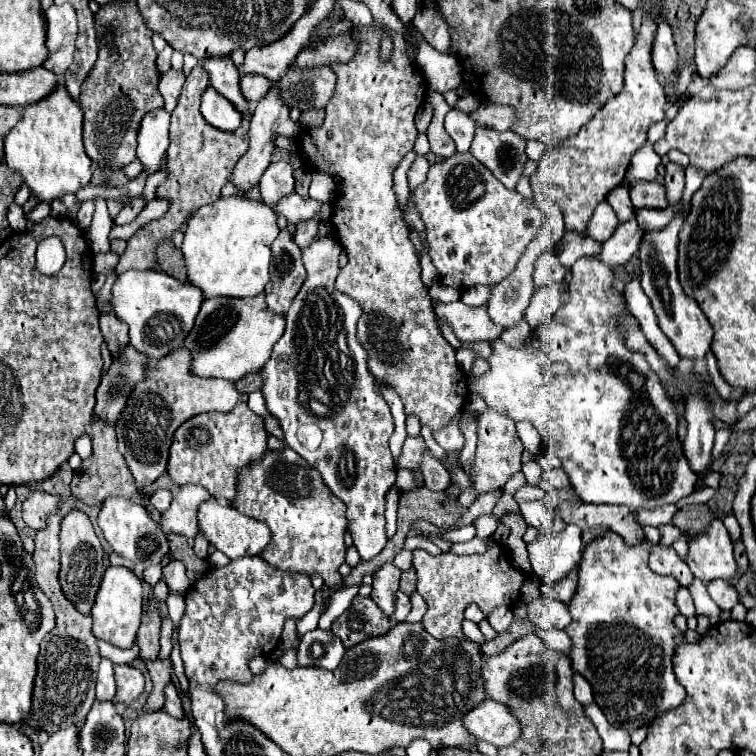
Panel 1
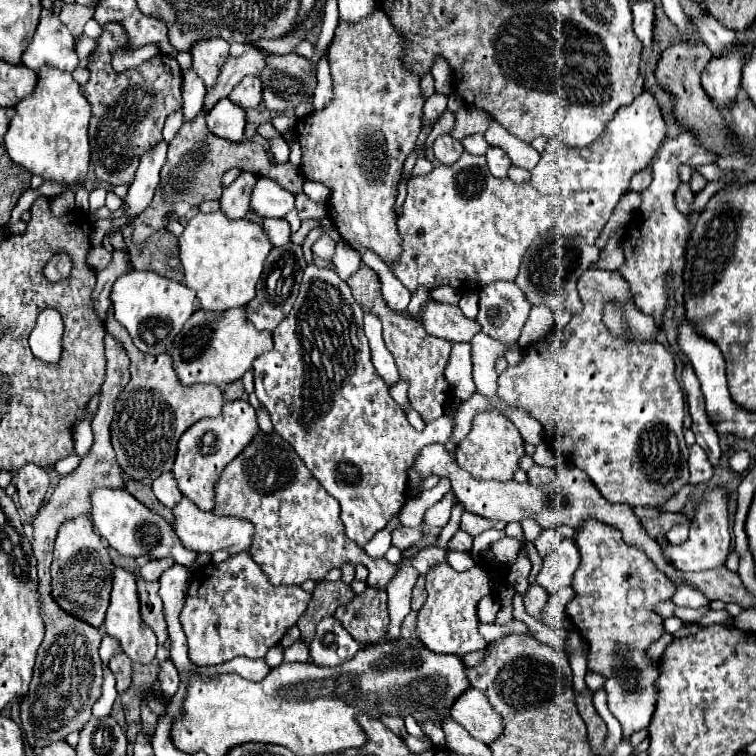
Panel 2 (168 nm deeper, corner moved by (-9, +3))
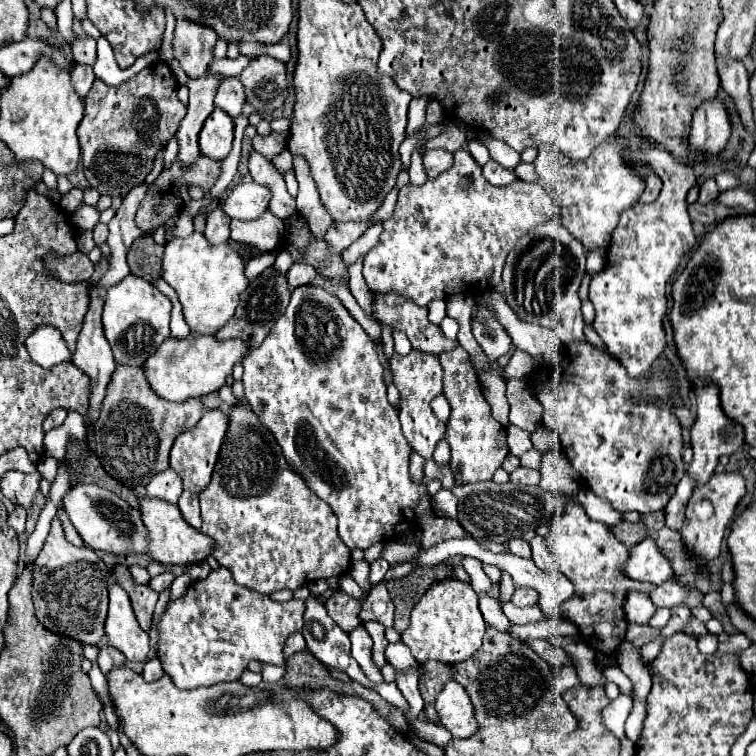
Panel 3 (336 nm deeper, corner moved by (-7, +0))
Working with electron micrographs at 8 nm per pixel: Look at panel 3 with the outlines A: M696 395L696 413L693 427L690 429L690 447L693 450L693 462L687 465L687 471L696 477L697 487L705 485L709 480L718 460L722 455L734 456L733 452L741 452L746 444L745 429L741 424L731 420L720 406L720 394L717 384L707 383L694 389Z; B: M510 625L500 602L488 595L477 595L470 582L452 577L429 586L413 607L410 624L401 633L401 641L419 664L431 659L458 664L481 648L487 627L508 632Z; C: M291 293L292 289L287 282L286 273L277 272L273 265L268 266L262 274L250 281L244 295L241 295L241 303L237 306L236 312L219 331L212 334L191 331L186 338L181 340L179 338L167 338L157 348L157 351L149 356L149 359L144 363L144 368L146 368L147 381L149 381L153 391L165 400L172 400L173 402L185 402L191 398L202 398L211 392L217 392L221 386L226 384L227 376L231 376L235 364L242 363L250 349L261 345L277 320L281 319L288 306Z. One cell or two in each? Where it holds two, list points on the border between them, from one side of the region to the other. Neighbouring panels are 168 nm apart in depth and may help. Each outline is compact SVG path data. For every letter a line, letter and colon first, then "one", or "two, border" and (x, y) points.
A: one
B: two, border (480, 596), (478, 608), (487, 626)
C: two, border (216, 333), (215, 335), (219, 339), (232, 337), (246, 339), (250, 348)

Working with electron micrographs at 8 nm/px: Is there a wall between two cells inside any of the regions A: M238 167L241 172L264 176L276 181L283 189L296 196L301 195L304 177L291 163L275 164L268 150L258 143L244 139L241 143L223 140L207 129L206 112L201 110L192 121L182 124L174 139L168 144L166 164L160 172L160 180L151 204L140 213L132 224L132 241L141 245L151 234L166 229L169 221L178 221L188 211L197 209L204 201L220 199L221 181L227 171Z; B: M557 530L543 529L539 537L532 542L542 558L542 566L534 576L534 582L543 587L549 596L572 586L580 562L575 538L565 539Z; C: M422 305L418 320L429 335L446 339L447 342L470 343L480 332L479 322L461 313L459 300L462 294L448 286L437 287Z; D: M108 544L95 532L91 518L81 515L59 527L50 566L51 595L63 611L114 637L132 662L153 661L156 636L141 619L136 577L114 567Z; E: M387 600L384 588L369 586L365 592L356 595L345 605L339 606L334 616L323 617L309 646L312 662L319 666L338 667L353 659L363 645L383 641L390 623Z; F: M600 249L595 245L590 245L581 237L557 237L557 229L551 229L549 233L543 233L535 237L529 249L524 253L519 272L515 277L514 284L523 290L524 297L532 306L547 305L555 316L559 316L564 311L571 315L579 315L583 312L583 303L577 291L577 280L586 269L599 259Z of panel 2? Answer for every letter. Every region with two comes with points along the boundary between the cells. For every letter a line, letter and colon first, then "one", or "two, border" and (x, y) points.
A: one
B: two, border (562, 537), (559, 545), (542, 558)
C: two, border (429, 298), (443, 302), (456, 305)
D: two, border (114, 567), (109, 604), (105, 611), (102, 629)
E: two, border (334, 616), (350, 636), (362, 645)
F: one

